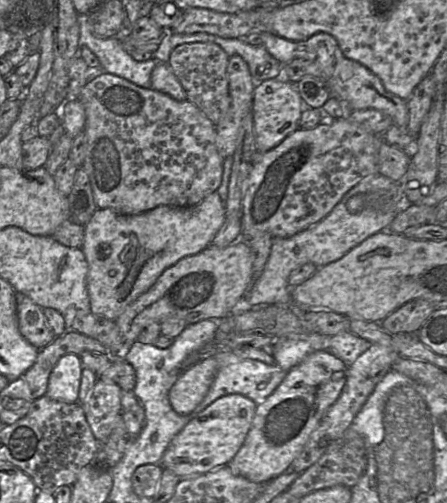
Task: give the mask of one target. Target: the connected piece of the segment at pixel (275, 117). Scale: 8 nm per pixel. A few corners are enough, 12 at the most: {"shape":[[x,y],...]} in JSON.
{"shape":[[283,76],[256,83],[258,151],[297,130],[304,108]]}

